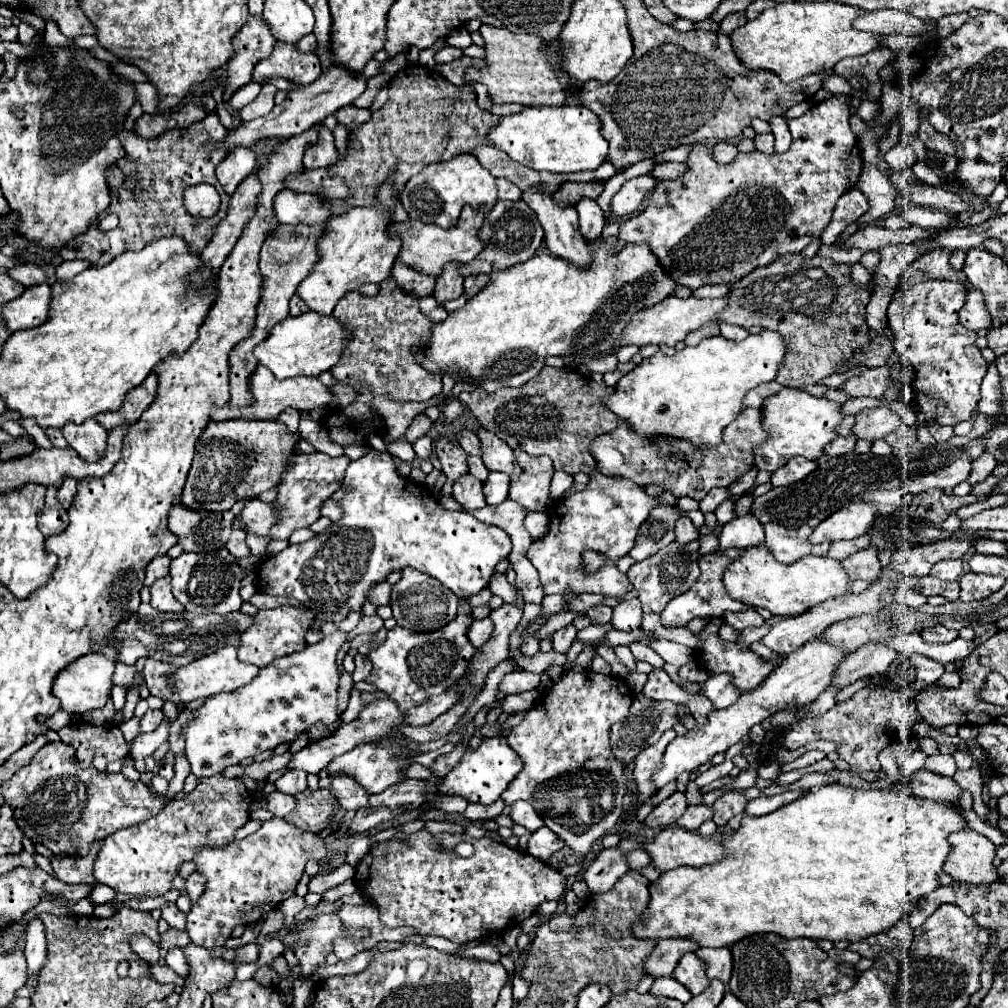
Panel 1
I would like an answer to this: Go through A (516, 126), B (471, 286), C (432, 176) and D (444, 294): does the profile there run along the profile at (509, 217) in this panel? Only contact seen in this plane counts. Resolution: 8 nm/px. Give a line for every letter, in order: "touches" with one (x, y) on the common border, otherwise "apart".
A: apart
B: touches (478, 273)
C: touches (493, 206)
D: touches (459, 272)

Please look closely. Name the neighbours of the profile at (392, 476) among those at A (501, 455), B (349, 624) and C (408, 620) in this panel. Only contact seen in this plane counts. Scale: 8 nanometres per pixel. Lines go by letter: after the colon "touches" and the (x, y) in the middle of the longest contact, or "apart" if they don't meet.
A: apart
B: touches (349, 612)
C: touches (432, 578)

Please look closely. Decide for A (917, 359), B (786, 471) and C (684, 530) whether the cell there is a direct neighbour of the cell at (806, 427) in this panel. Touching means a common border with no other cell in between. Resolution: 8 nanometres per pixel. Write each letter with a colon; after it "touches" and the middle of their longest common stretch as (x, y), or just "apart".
A: apart
B: touches (793, 457)
C: apart

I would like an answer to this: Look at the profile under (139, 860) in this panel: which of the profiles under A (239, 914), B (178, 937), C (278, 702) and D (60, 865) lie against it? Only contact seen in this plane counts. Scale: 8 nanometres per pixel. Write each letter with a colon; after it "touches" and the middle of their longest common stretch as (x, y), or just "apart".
A: touches (212, 847)
B: apart
C: touches (210, 775)
D: touches (95, 860)

